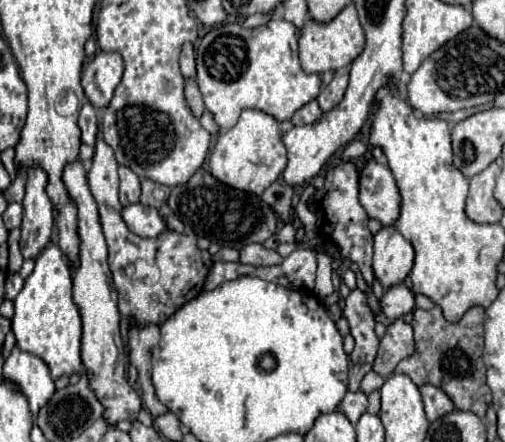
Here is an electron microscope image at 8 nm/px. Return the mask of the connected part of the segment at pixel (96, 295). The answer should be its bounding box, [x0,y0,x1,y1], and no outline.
[62,159,142,423]

